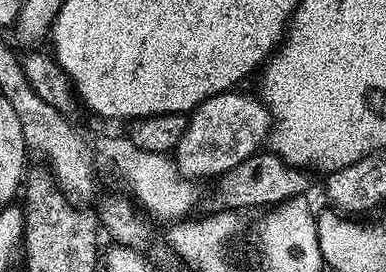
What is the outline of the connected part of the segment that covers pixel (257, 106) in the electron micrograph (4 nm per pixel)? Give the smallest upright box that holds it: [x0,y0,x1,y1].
[174,92,272,178]

